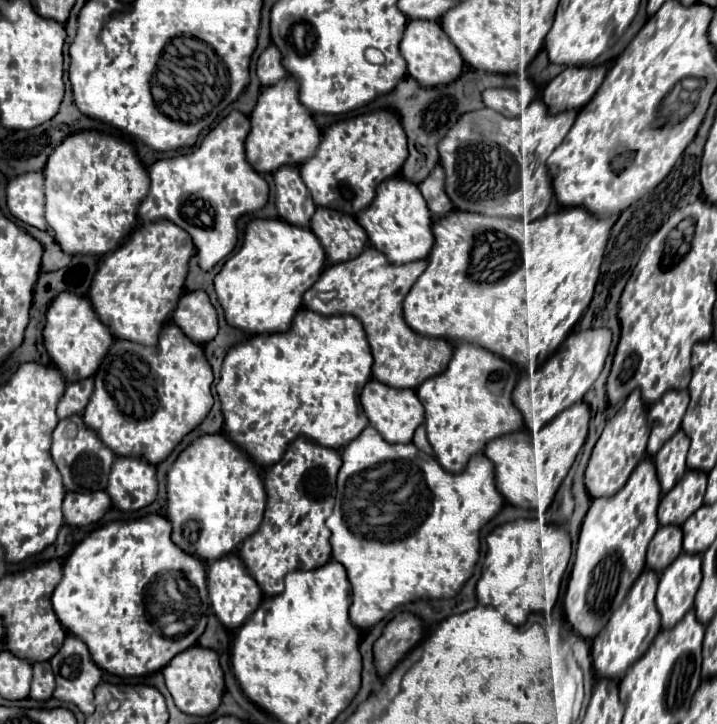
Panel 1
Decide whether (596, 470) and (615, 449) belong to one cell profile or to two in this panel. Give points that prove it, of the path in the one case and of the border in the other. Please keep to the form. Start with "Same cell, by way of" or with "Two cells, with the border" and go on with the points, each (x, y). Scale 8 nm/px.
Same cell, by way of (602, 457)

